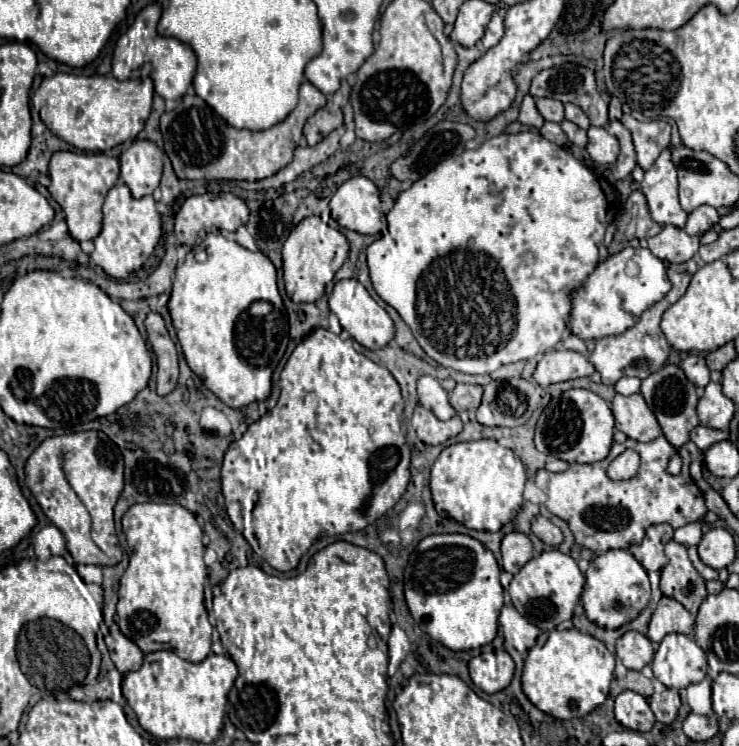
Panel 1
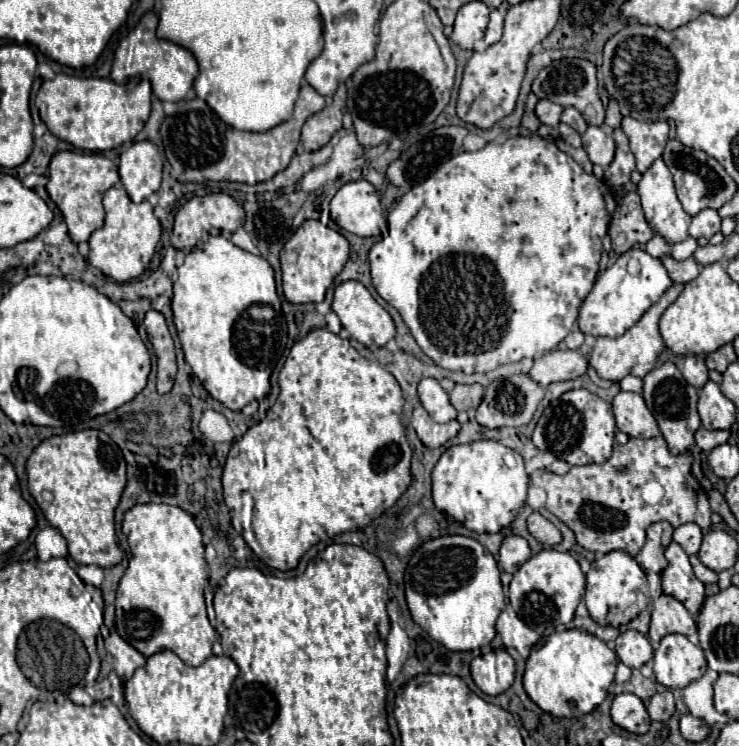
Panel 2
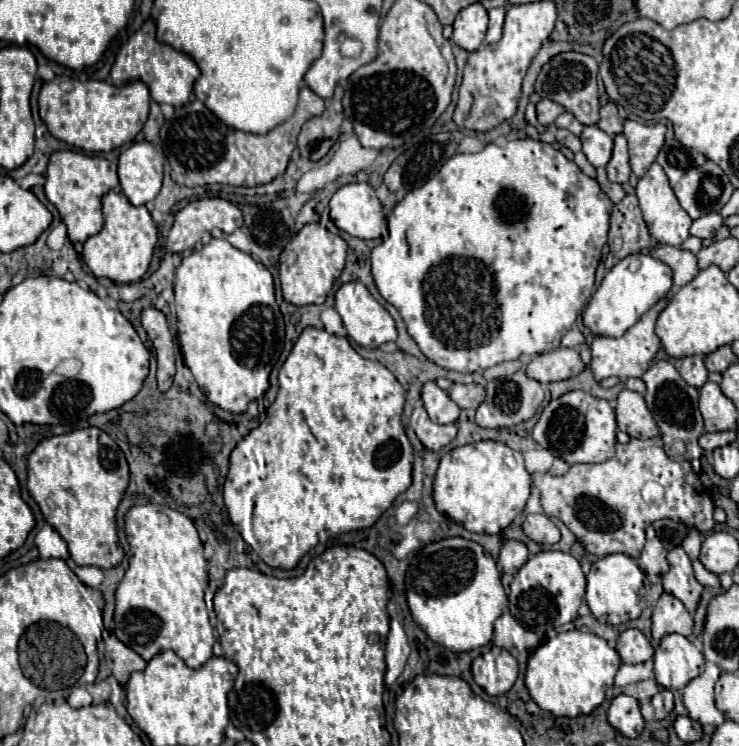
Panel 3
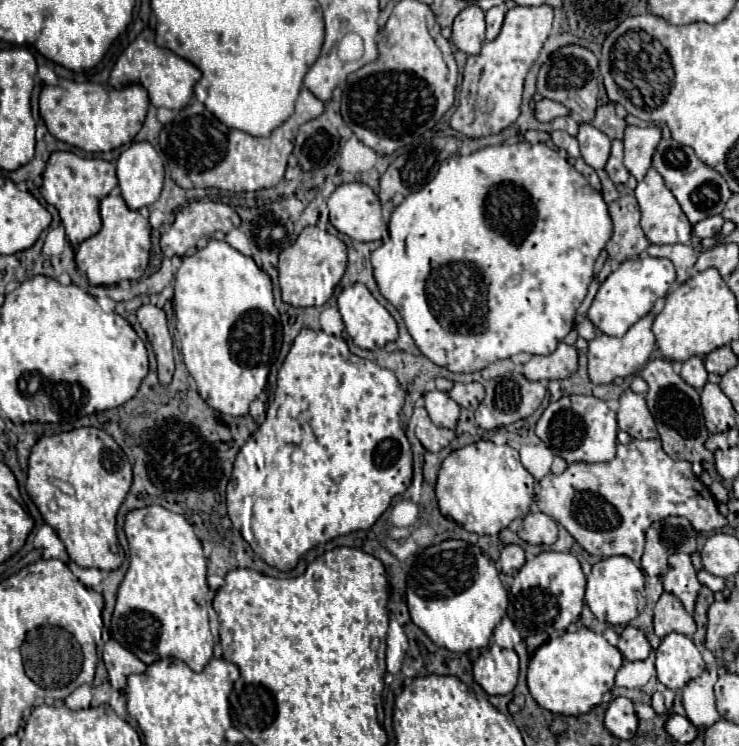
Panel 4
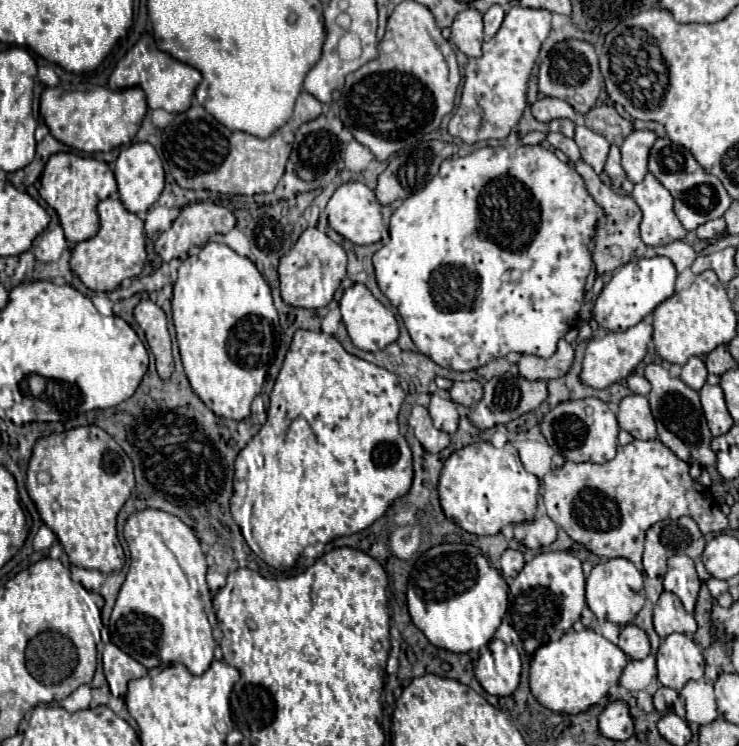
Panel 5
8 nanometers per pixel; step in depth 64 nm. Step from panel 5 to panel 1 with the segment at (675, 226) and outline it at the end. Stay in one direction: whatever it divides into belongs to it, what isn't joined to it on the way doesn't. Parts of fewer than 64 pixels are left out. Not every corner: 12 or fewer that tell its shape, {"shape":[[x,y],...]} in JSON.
{"shape":[[662,150],[642,192],[658,224],[684,226],[678,172]]}

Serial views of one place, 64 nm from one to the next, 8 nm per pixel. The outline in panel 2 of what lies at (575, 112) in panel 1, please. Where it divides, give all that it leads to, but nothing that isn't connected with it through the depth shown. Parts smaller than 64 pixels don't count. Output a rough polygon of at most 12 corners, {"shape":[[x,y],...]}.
{"shape":[[564,108],[560,122],[570,124],[580,134],[588,128],[576,108]]}

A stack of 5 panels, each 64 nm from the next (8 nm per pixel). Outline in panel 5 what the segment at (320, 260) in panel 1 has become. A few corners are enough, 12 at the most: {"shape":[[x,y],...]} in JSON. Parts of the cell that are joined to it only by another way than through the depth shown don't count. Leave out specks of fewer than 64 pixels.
{"shape":[[306,228],[278,264],[282,300],[328,306],[346,252]]}

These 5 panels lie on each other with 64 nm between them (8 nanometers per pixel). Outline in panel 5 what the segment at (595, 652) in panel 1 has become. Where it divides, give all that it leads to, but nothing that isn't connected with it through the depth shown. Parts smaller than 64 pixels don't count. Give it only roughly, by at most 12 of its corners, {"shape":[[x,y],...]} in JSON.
{"shape":[[594,630],[534,652],[530,690],[580,714],[618,684],[628,656]]}

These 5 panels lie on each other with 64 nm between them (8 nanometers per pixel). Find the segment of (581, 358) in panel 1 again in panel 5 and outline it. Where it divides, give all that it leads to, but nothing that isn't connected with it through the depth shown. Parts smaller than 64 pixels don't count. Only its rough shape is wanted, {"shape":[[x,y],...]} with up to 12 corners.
{"shape":[[558,342],[550,358],[522,356],[520,374],[526,380],[564,376],[574,362],[574,348]]}

